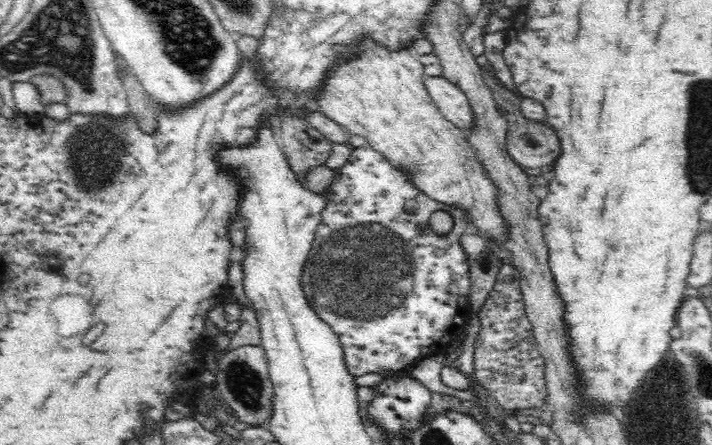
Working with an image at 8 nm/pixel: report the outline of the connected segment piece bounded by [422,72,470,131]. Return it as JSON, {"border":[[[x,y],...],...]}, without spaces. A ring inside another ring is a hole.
{"border":[[[422,74],[422,85],[428,93],[428,97],[436,108],[439,110],[439,113],[451,123],[454,123],[458,128],[466,129],[466,126],[470,124],[470,107],[468,107],[468,101],[466,101],[466,95],[456,87],[456,85],[450,82],[442,74]]]}

